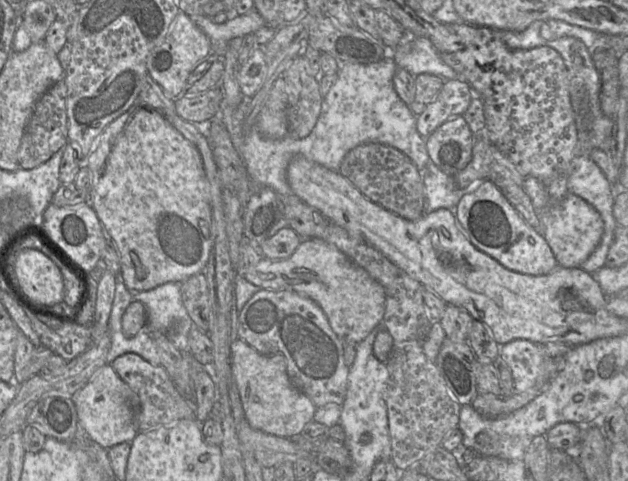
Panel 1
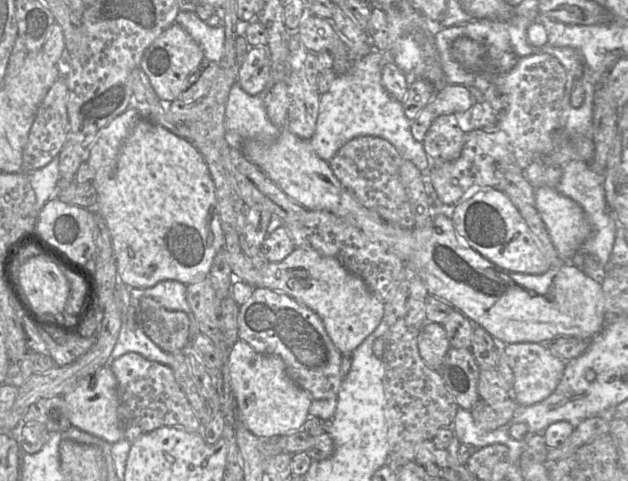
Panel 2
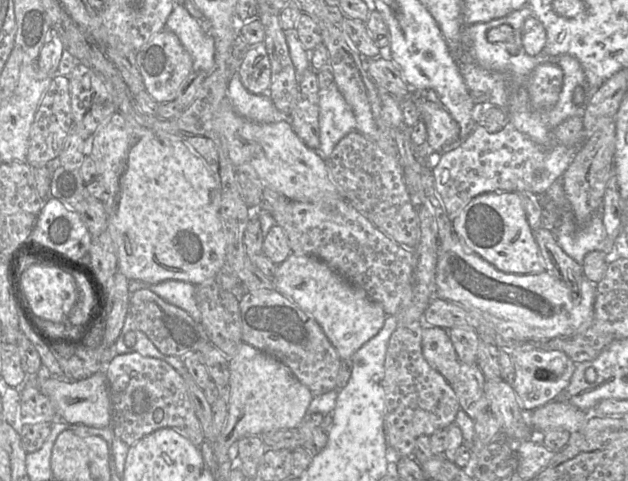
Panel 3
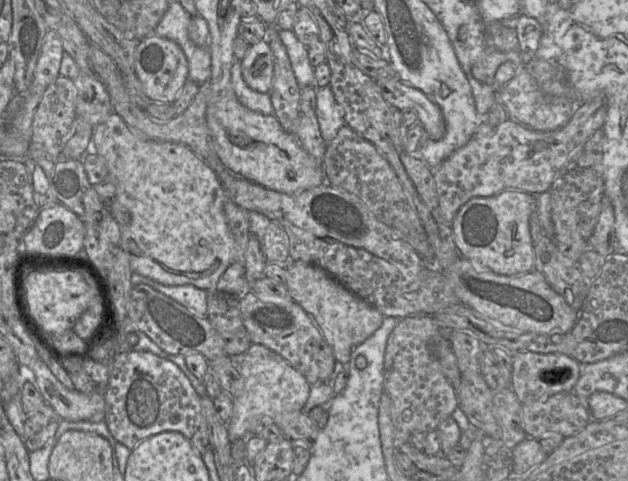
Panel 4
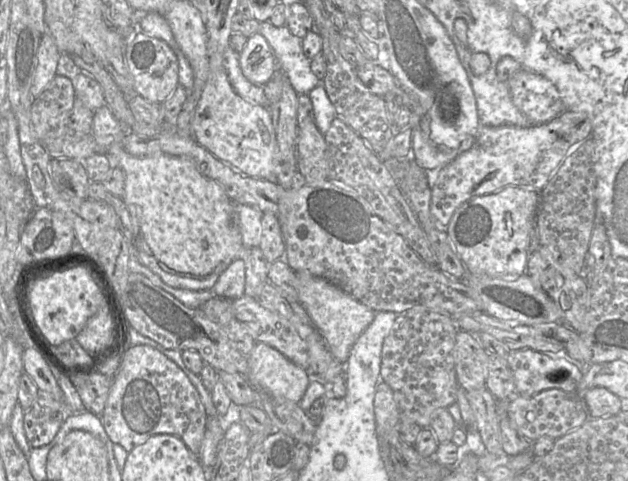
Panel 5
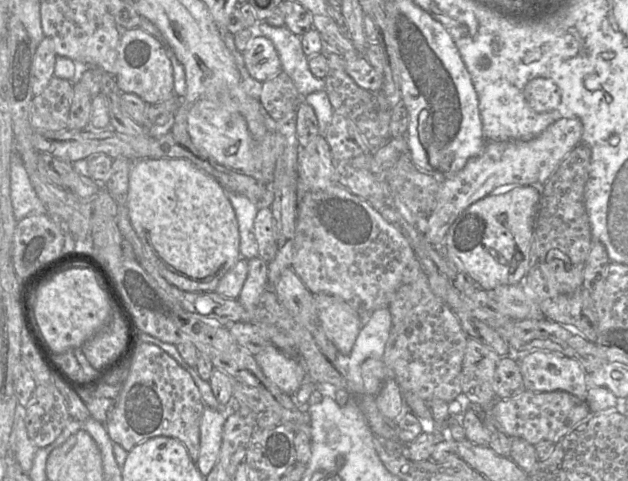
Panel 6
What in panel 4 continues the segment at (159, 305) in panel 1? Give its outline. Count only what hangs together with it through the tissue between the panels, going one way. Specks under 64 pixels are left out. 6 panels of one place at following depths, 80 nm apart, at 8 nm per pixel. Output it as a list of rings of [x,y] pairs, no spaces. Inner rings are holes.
[[[133,272],[131,275],[131,285],[137,284],[147,284],[183,305],[192,313],[195,313],[200,317],[207,316],[208,291],[197,288],[191,284],[165,286],[150,278]]]

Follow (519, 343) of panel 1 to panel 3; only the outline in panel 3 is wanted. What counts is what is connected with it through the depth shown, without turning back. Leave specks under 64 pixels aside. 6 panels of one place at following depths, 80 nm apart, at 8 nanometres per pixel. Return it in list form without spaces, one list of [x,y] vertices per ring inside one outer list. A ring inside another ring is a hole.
[[[520,343],[507,350],[515,370],[511,386],[523,411],[532,411],[555,400],[569,385],[576,364],[563,351],[538,349],[534,344],[538,343]]]

